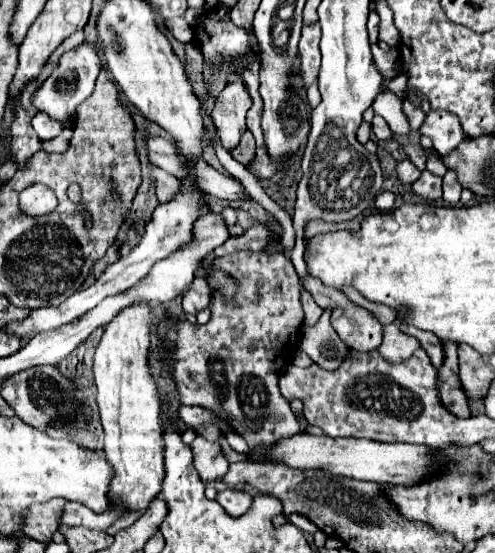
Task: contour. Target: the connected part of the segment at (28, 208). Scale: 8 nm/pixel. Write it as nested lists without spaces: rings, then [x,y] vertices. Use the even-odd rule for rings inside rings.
[[[30,184],[20,192],[20,206],[28,216],[44,216],[54,212],[54,208],[58,206],[58,198],[44,184]]]

